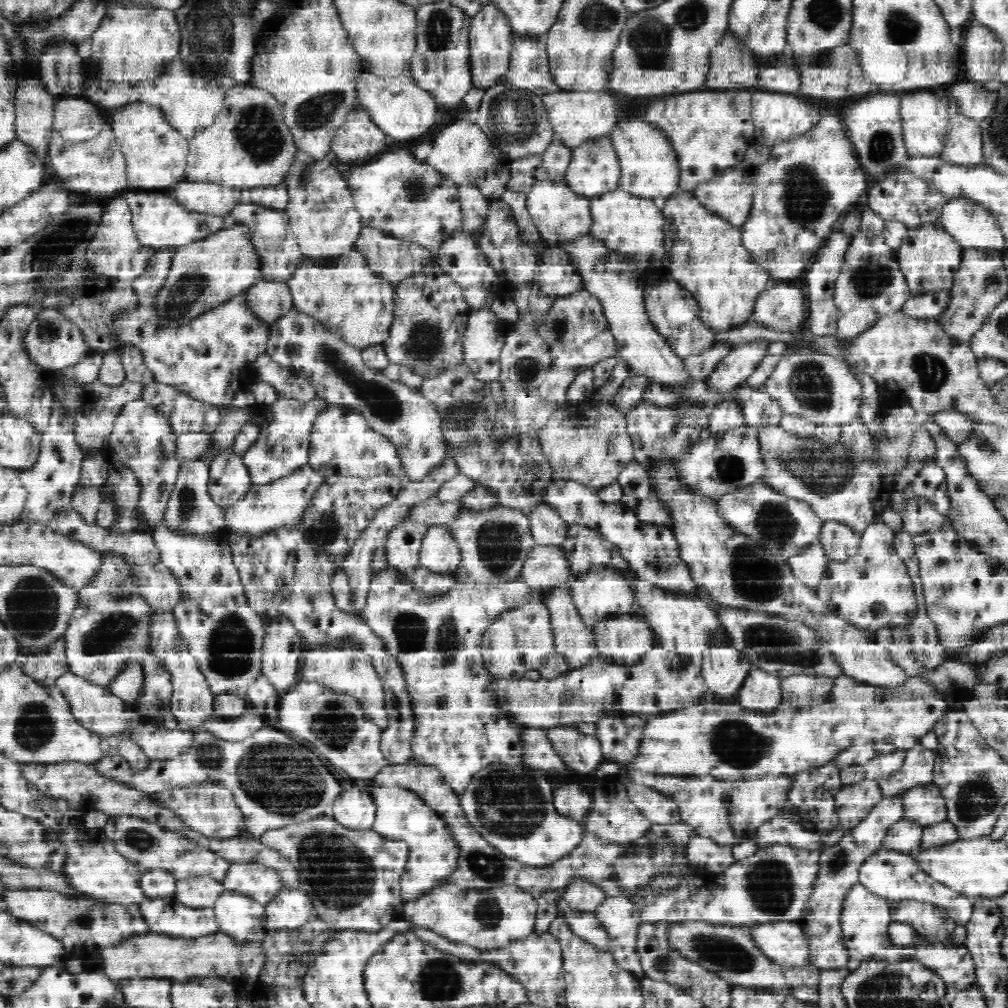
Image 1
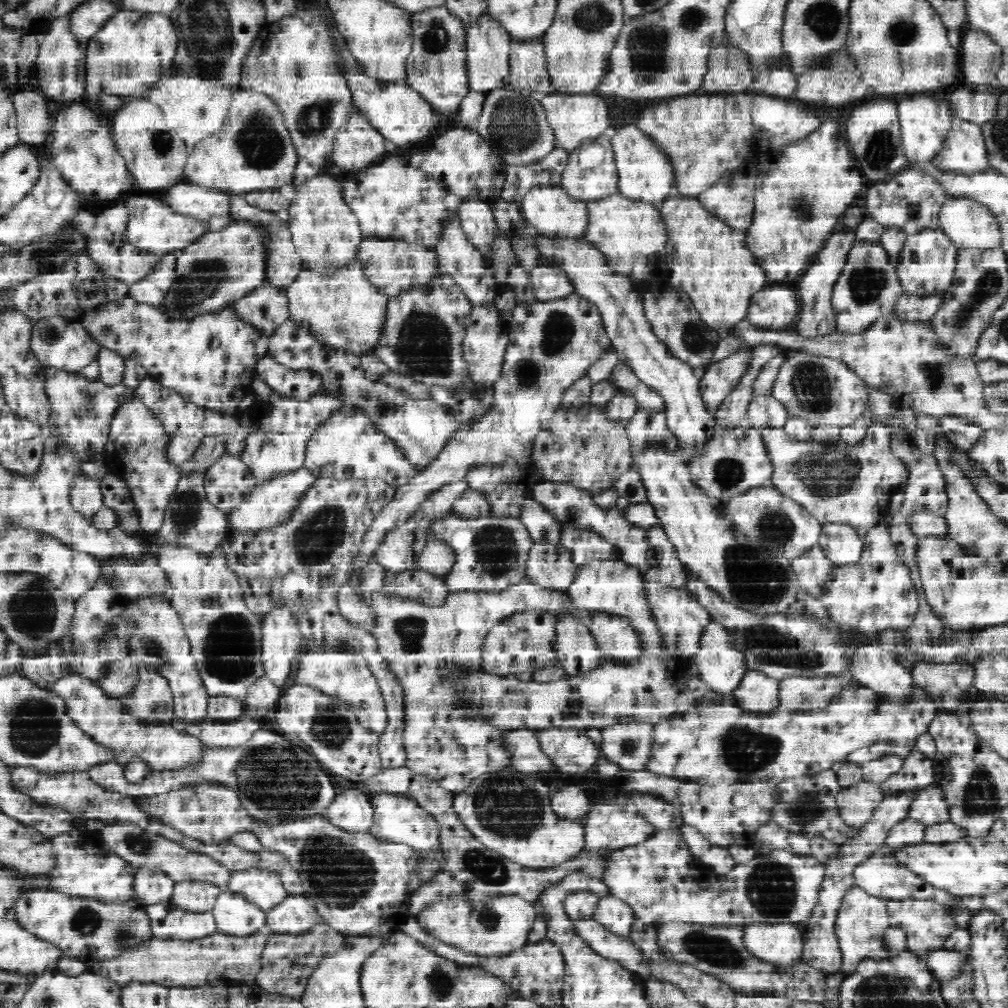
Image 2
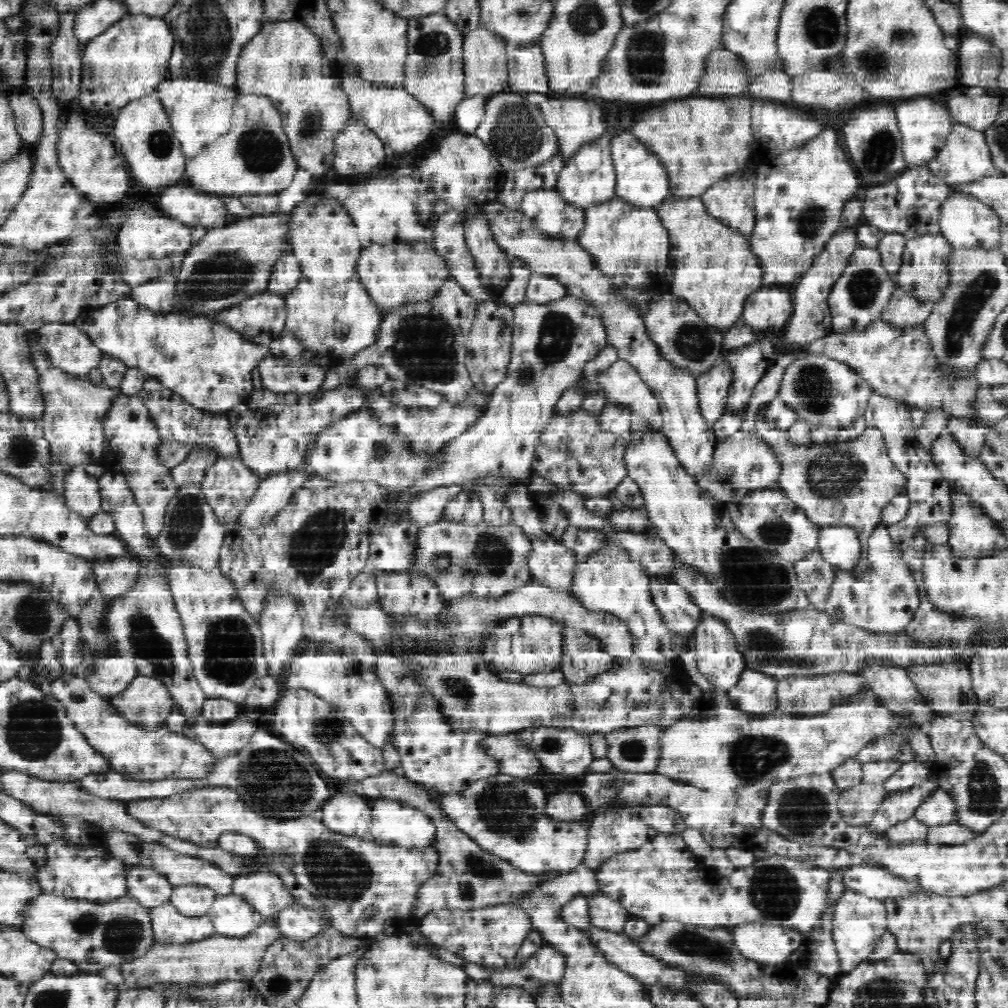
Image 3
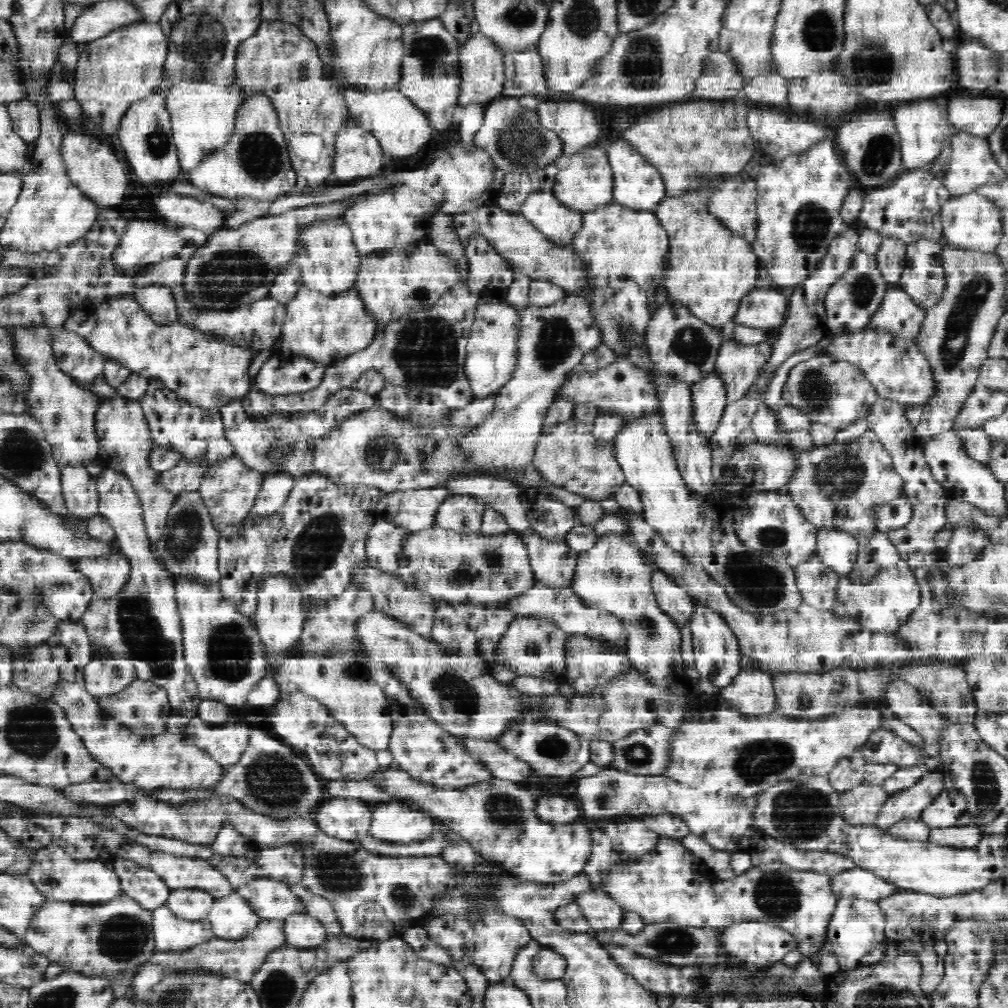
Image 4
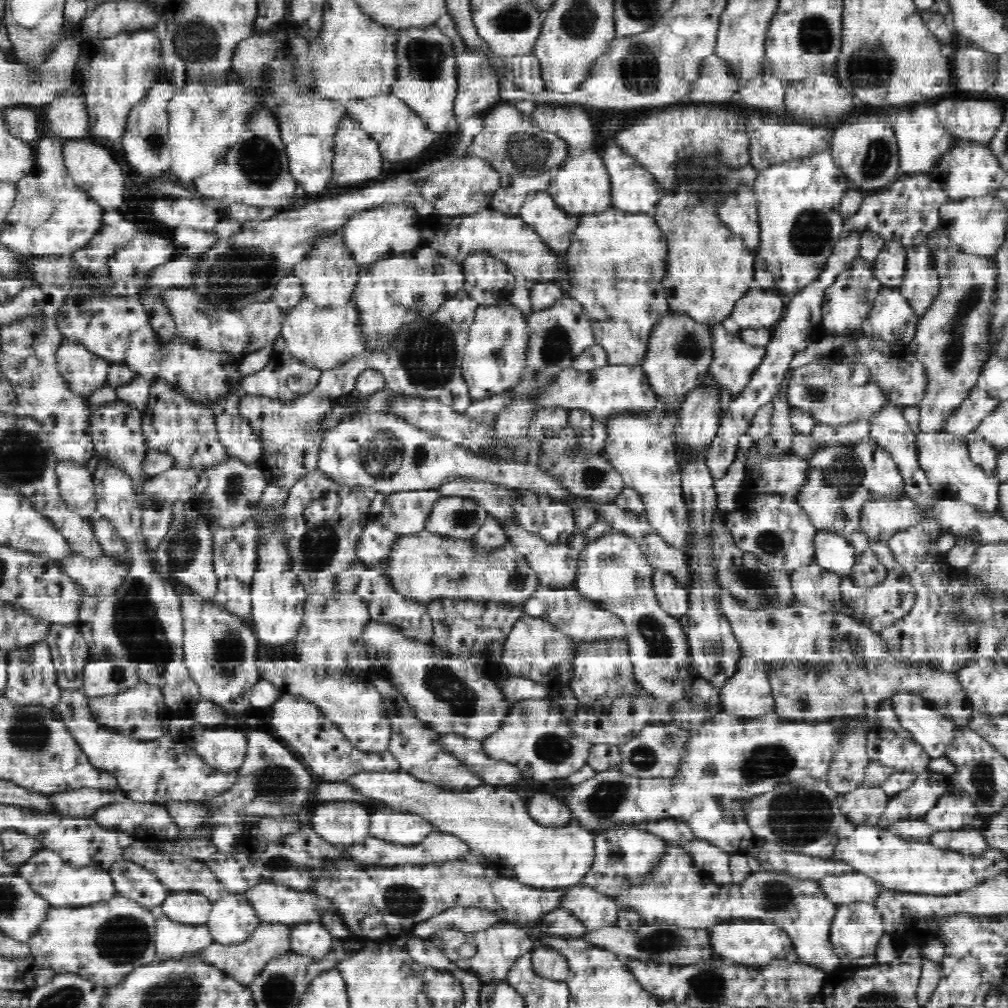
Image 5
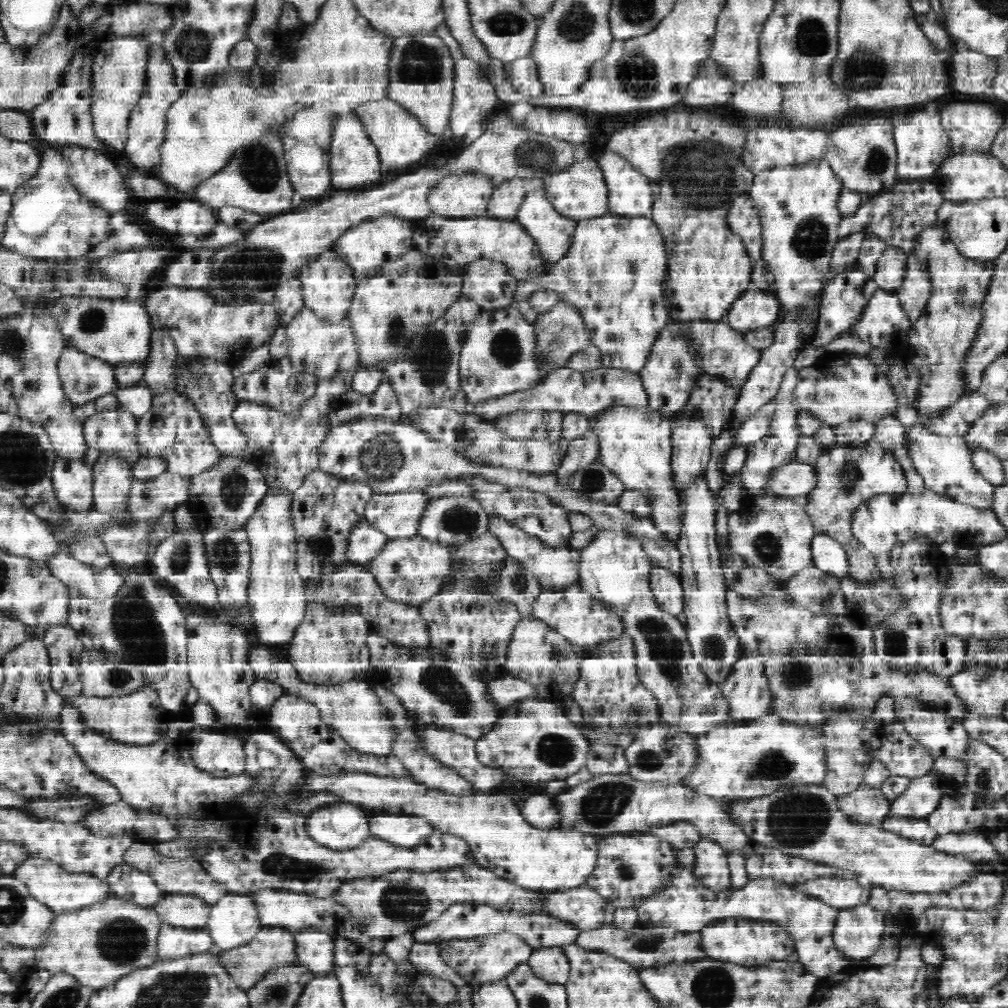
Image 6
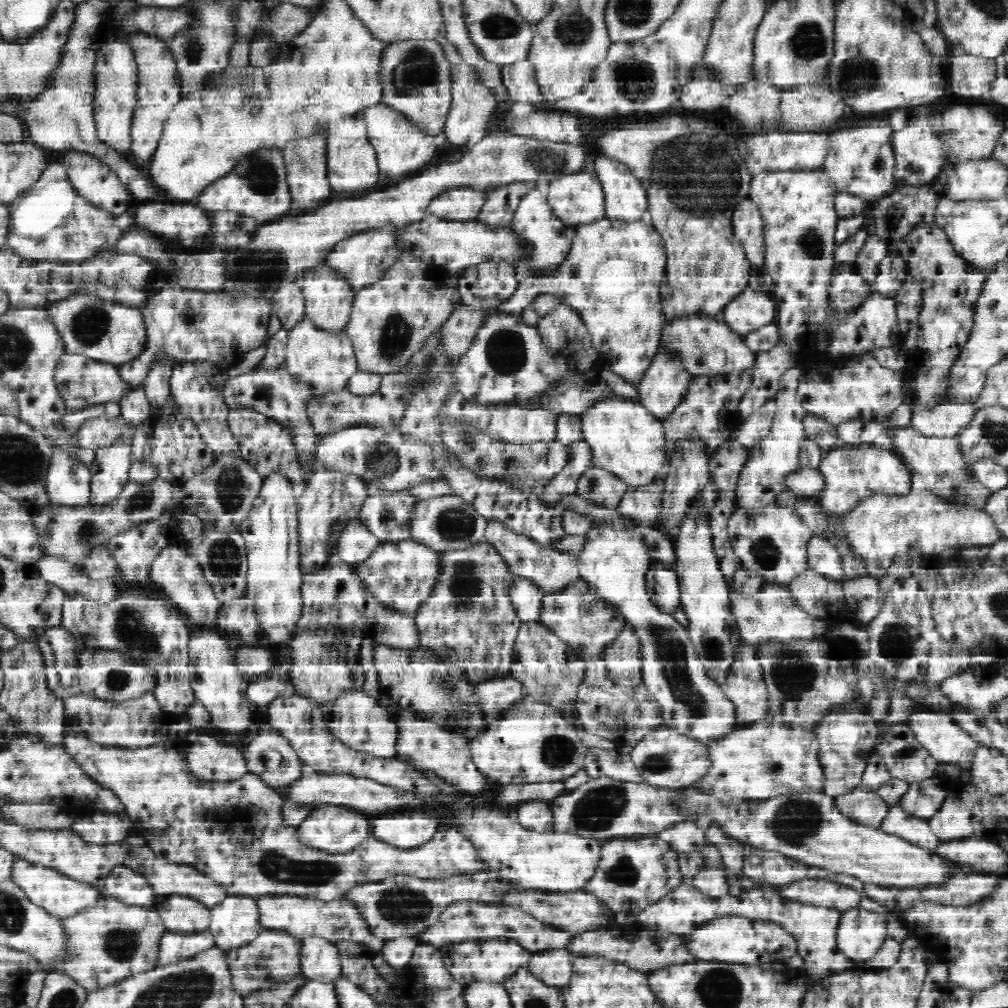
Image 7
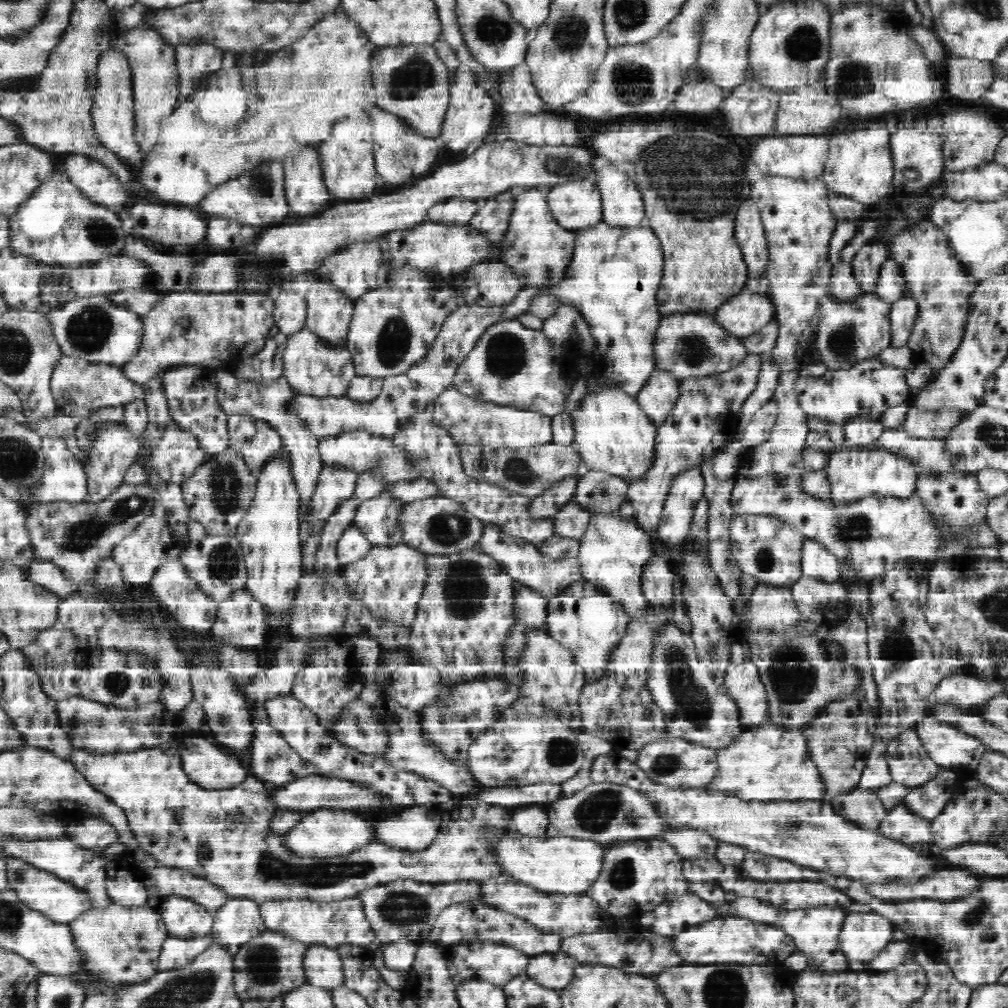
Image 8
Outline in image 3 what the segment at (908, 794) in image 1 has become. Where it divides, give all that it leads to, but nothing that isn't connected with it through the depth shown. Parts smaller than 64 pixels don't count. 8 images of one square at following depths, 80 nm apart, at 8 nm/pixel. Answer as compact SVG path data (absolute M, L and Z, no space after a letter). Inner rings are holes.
M936 788L921 800L914 812L914 817L927 827L948 824L953 821L952 808L954 806L952 798L945 790Z

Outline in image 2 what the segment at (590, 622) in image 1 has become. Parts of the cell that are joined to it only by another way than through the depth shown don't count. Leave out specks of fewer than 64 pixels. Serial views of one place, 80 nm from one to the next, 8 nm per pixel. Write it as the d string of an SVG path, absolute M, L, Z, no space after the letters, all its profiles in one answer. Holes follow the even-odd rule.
M622 560L593 562L578 568L572 584L563 591L567 593L571 605L586 615L604 614L628 618L641 631L645 652L657 653L662 650L663 642L646 603L643 582L638 569Z

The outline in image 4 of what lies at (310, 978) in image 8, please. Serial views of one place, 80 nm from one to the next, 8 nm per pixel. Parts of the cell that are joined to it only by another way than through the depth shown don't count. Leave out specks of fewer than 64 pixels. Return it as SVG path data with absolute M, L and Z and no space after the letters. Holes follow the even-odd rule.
M292 912L284 921L284 936L288 944L300 948L318 946L327 936L323 924L310 913Z

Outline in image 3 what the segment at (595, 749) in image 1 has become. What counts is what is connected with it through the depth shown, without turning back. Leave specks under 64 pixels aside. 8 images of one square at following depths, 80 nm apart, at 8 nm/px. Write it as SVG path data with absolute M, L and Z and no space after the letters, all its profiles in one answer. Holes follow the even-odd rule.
M538 727L522 731L545 770L567 776L587 774L596 759L588 733L575 729Z

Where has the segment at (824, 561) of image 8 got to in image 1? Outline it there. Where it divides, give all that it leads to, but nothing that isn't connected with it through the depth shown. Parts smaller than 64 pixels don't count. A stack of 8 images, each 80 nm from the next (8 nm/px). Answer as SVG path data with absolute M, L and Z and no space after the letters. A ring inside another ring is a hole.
M823 521L819 542L830 560L850 559L857 552L861 534L838 521Z

